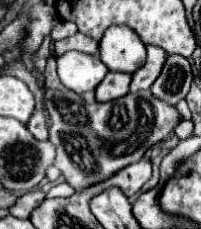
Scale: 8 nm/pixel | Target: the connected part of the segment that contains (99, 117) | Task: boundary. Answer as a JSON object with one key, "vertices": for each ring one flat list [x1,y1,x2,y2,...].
{"vertices":[[44,86,44,104,50,114,50,140,56,146,54,166,62,170,64,180,74,192,104,182,118,170,138,162,148,148,166,140,180,122,176,108,152,98,150,90,130,92,124,98,104,104,86,104,76,92,60,92]]}

